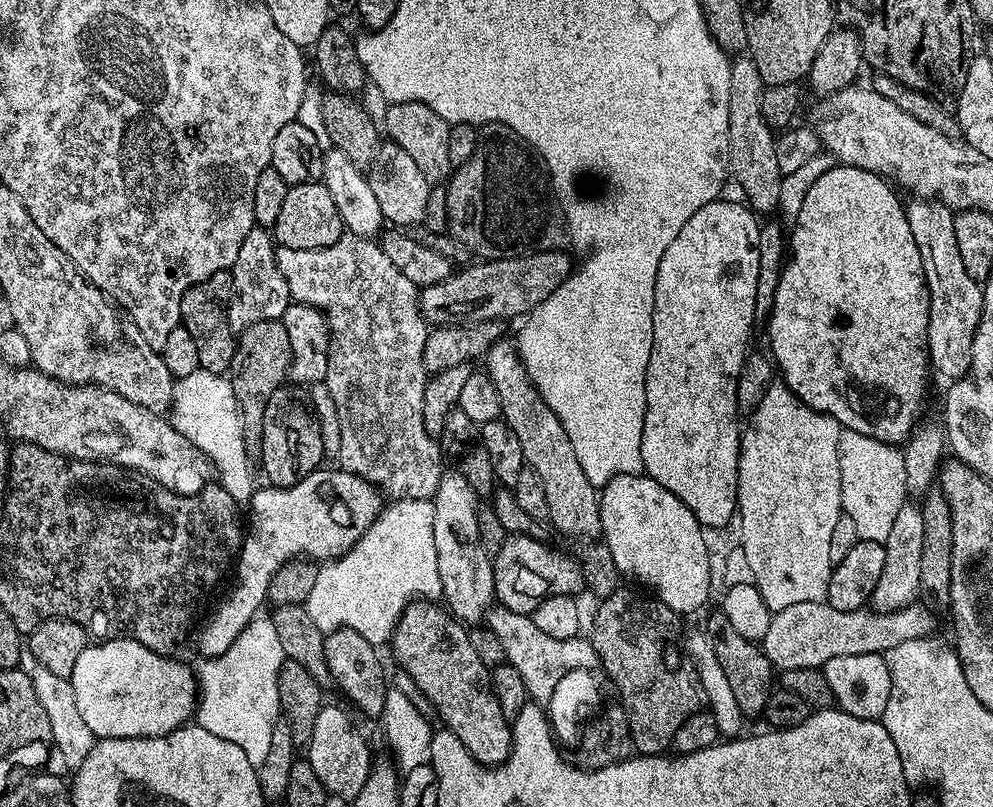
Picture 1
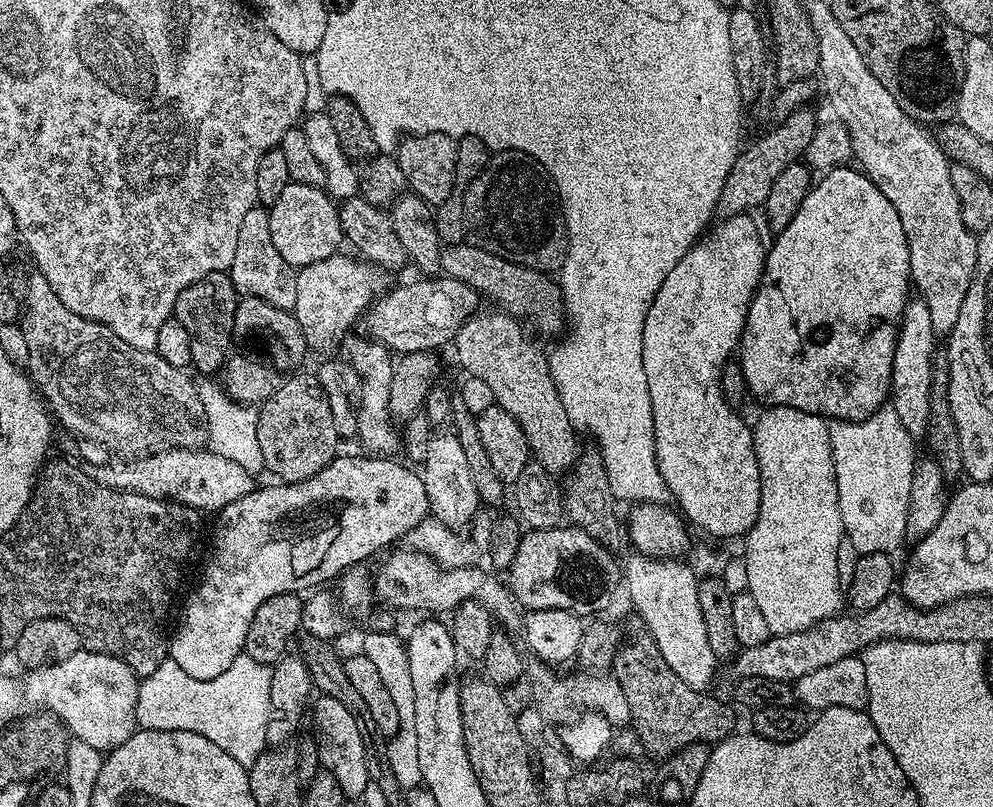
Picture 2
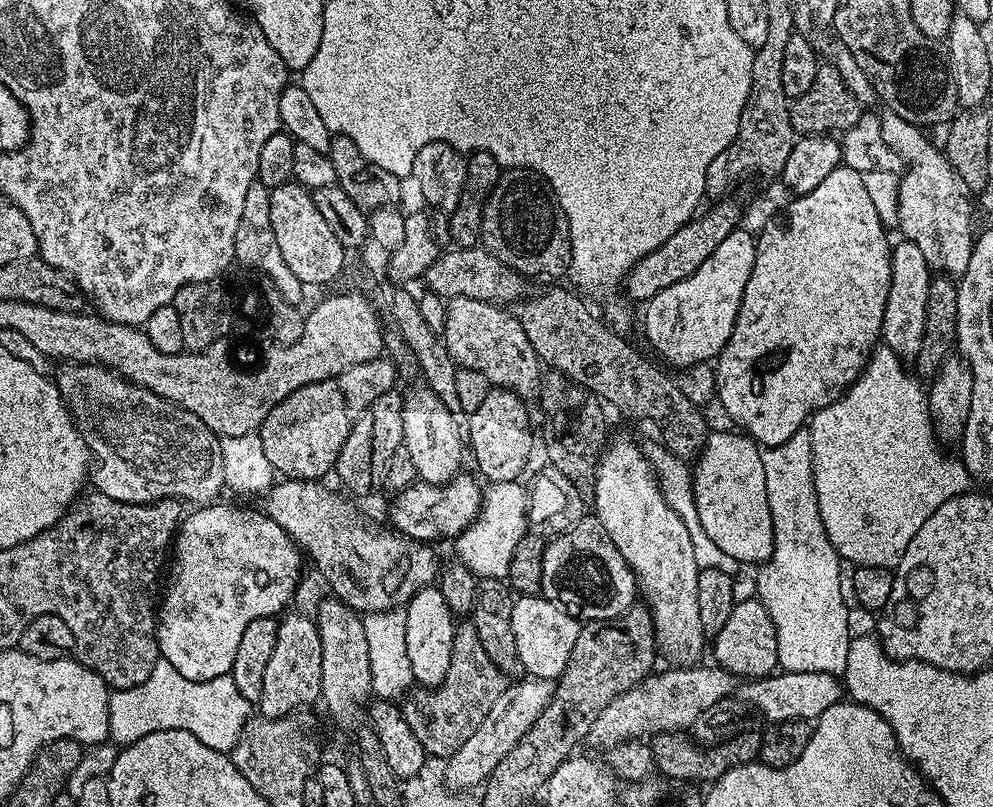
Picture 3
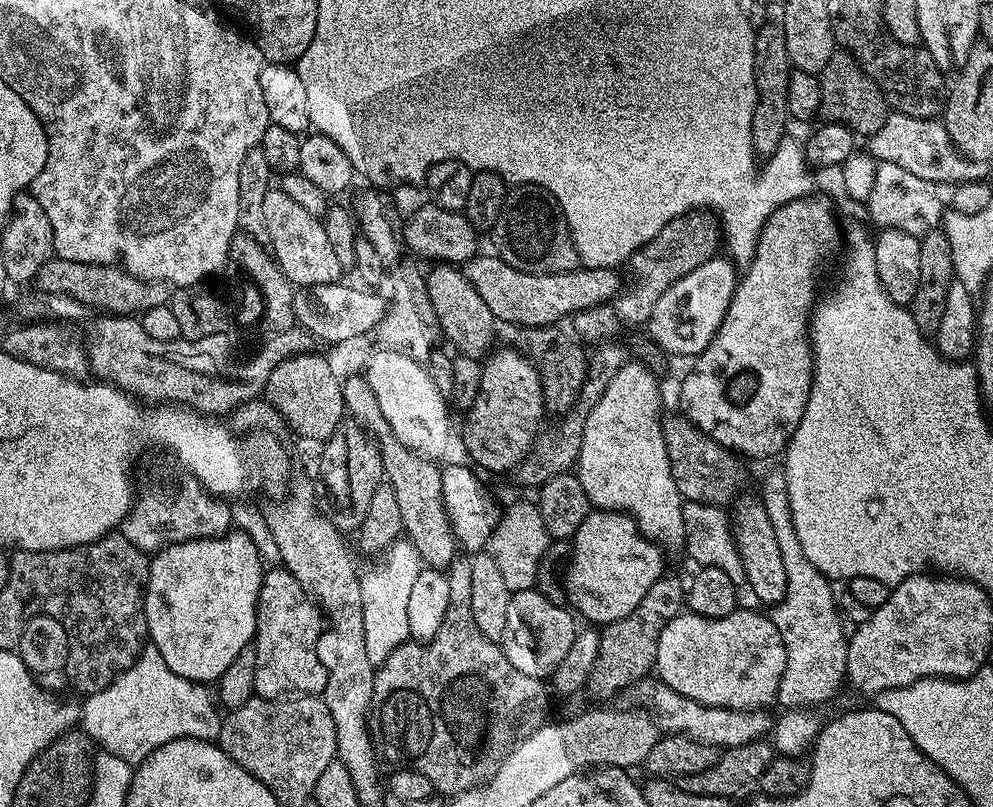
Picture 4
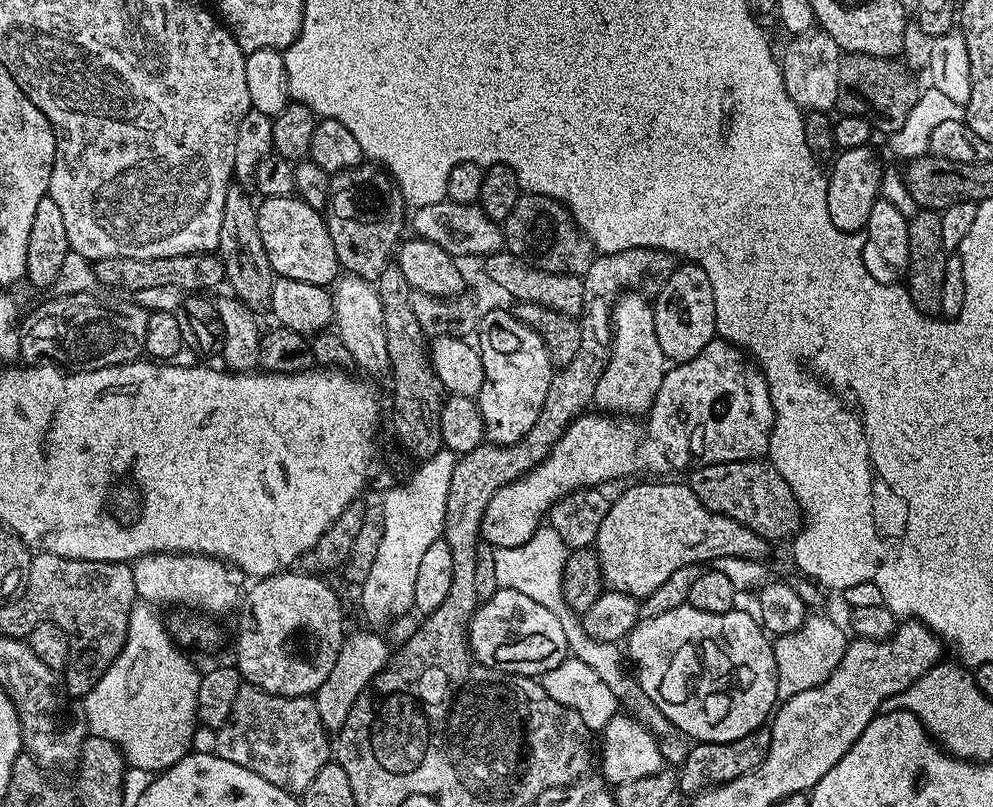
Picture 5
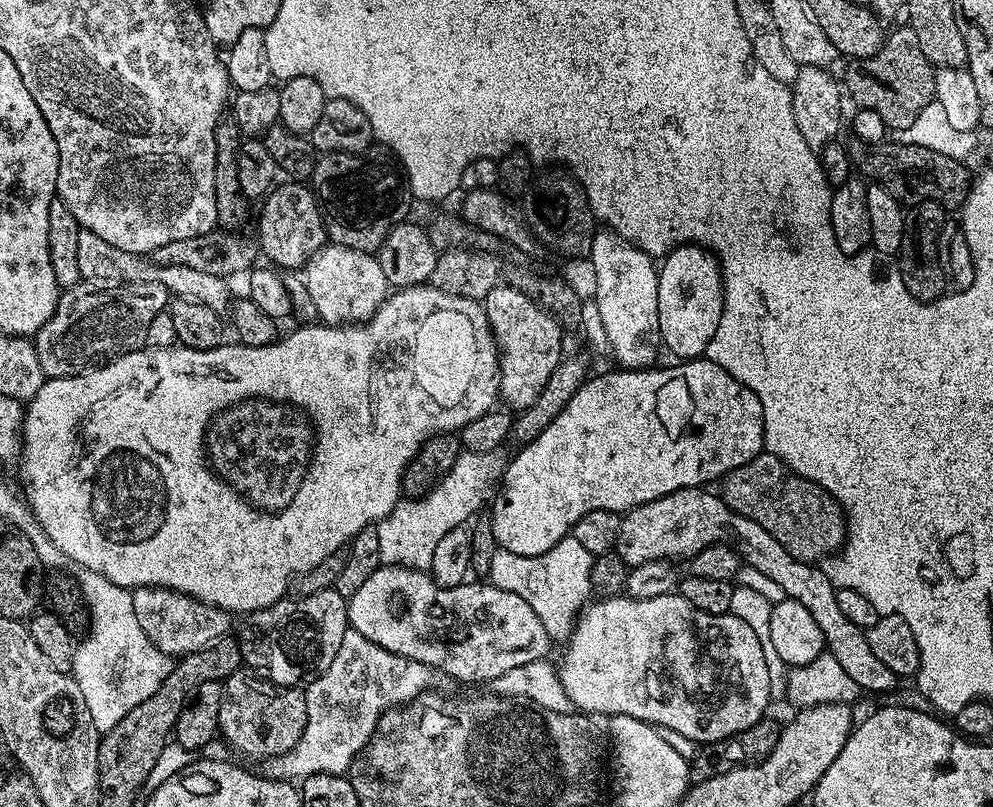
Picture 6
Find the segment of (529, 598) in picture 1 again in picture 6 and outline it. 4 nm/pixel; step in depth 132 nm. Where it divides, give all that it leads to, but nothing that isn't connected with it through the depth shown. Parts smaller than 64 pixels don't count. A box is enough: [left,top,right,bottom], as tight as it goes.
[614,486,898,693]

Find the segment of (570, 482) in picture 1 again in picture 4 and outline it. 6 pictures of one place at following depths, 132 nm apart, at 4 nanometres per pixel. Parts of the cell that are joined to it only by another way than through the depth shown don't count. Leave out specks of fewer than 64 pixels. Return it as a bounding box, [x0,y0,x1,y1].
[426,262,498,358]

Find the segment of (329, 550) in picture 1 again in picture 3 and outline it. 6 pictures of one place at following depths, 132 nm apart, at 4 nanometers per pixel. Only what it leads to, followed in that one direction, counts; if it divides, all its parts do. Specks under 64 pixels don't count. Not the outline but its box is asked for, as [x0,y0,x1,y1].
[156,474,482,680]

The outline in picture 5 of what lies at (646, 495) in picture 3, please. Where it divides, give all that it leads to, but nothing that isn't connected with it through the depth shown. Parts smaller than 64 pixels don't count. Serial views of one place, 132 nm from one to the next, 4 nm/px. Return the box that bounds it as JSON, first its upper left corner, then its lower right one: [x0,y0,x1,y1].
[594,292,665,418]

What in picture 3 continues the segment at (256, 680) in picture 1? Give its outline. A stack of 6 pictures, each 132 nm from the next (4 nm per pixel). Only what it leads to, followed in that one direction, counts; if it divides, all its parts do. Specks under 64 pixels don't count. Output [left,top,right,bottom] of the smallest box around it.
[108,658,250,753]

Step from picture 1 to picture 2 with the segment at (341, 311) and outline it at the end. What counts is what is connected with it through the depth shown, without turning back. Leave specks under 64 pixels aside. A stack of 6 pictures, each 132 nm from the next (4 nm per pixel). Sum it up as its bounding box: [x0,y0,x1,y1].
[350,342,402,458]

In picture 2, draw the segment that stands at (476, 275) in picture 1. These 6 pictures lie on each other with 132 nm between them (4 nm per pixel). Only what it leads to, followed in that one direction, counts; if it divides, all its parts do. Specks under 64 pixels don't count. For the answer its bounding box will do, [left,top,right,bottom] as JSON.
[370,278,482,354]

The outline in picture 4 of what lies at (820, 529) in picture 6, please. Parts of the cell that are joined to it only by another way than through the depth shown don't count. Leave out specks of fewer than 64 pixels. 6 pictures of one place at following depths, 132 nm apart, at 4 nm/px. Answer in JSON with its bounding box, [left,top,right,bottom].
[662,414,748,505]

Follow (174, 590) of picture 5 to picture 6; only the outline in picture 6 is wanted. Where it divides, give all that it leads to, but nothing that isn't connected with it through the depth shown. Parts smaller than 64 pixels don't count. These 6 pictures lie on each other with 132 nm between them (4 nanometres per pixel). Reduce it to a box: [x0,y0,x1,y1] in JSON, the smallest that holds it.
[132,588,229,658]

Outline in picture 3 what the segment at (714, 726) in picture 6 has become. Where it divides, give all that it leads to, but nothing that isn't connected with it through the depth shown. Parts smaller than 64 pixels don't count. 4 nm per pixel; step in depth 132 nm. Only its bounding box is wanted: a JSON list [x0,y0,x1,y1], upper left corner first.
[710,598,778,678]

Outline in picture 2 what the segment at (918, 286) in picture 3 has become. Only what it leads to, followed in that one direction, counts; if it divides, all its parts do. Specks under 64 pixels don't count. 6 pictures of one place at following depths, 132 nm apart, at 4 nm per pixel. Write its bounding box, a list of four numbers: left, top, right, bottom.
[890,298,938,438]

